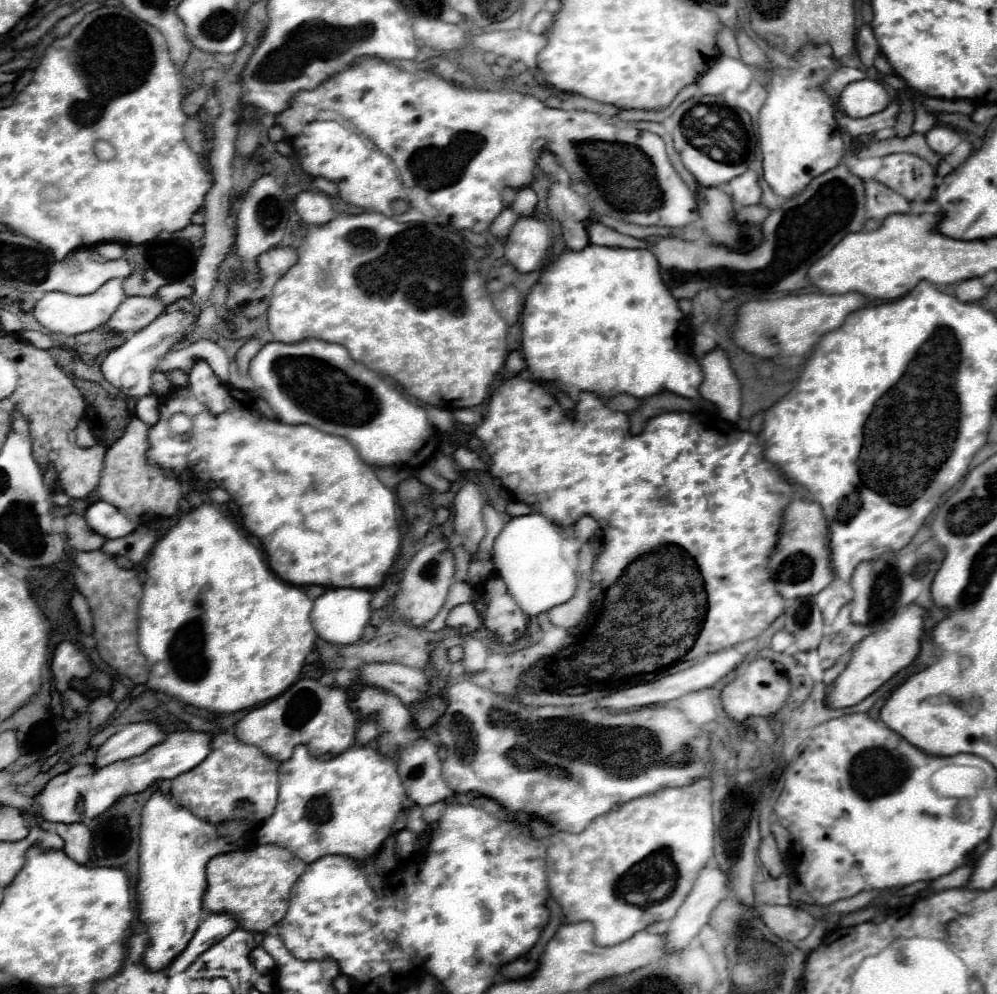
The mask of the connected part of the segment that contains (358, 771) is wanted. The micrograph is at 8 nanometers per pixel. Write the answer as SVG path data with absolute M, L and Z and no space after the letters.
M305 745L295 747L291 759L279 765L279 799L273 815L257 829L257 843L277 843L303 863L313 863L325 855L343 855L353 861L371 859L383 841L389 837L391 827L403 809L405 789L397 767L391 759L383 757L377 749L353 747L337 757L313 757Z

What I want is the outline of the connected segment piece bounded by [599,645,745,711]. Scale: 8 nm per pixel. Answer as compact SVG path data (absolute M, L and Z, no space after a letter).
M735 645L735 647L729 647L725 651L711 653L709 657L705 657L703 661L695 663L693 667L689 667L685 671L679 671L679 673L673 673L673 675L665 675L665 677L659 677L659 679L649 681L649 683L639 683L639 685L631 685L627 689L621 689L621 691L601 699L599 705L601 707L609 707L609 709L617 709L617 711L625 711L625 709L635 709L635 707L667 703L667 701L679 699L679 697L683 697L687 693L693 693L693 691L699 691L699 689L705 689L705 687L713 687L727 673L731 673L731 669L735 669L743 659L745 659L745 653L741 651L739 645Z

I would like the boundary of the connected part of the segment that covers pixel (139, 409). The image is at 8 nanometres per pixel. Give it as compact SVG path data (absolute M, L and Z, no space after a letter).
M155 395L141 397L141 399L137 401L137 405L135 405L135 415L137 415L143 423L153 425L153 423L157 423L157 419L159 419L157 407L159 407L159 399L157 399Z

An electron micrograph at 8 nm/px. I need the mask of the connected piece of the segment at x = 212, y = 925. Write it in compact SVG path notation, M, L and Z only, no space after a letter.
M207 915L199 925L195 937L189 941L187 949L169 965L167 975L175 975L187 969L193 963L193 959L197 959L197 955L205 951L205 947L211 947L213 943L217 943L217 939L223 939L233 929L237 929L237 923L233 923L229 915Z

